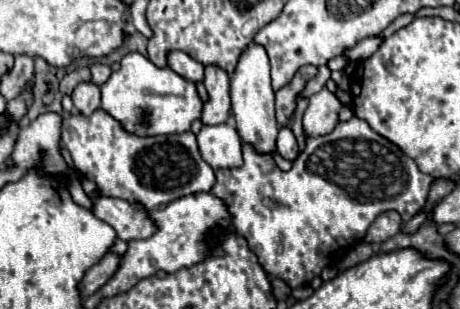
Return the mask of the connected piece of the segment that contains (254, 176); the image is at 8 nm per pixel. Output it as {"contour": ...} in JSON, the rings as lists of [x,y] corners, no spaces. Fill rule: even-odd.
{"contour":[[[353,117],[353,119],[347,121],[347,123],[339,123],[329,135],[323,135],[323,137],[317,137],[317,139],[307,139],[305,151],[299,153],[299,157],[293,161],[291,171],[281,171],[281,169],[273,163],[273,159],[271,159],[269,155],[259,155],[251,145],[243,145],[243,161],[245,161],[245,163],[243,163],[239,169],[217,169],[217,171],[215,171],[217,183],[215,183],[215,187],[211,189],[211,193],[217,195],[217,197],[221,197],[221,199],[227,203],[229,213],[231,213],[231,217],[233,217],[233,229],[237,231],[237,235],[241,235],[241,237],[247,241],[249,249],[257,255],[257,259],[259,259],[263,271],[265,271],[267,275],[273,275],[273,277],[283,279],[291,289],[301,287],[301,285],[307,285],[313,277],[319,277],[319,275],[321,275],[321,271],[323,271],[323,255],[347,253],[347,251],[351,251],[355,245],[359,245],[359,243],[363,241],[363,237],[365,237],[367,227],[369,227],[381,213],[385,213],[385,211],[397,211],[397,213],[401,215],[403,223],[411,221],[417,213],[423,213],[425,203],[427,203],[427,197],[429,197],[429,189],[431,189],[431,185],[433,185],[433,181],[435,181],[431,175],[421,173],[419,167],[415,165],[415,161],[413,161],[411,157],[407,157],[397,145],[393,145],[391,141],[387,141],[385,137],[381,137],[379,133],[375,133],[375,131],[373,131],[363,119],[359,119],[359,117]]]}

